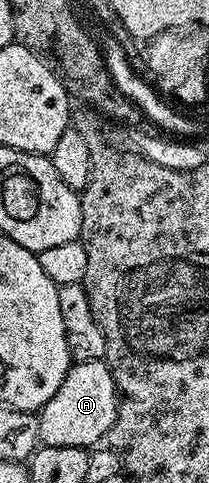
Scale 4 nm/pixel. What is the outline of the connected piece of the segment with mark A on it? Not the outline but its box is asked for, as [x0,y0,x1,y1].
[38,359,117,448]

